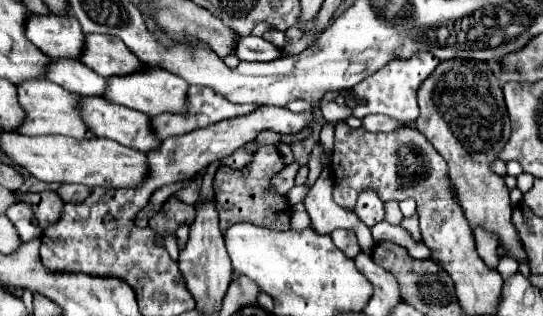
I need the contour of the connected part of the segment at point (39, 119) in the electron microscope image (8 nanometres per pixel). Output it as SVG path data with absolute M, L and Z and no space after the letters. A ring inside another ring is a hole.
M35 80L35 82L23 82L17 86L19 94L19 104L27 112L27 118L23 126L17 130L19 134L25 136L41 136L41 134L61 134L61 136L71 136L75 140L87 140L95 138L95 134L87 128L87 124L81 118L79 112L79 96L73 92L67 92L59 84L53 84L49 80Z

